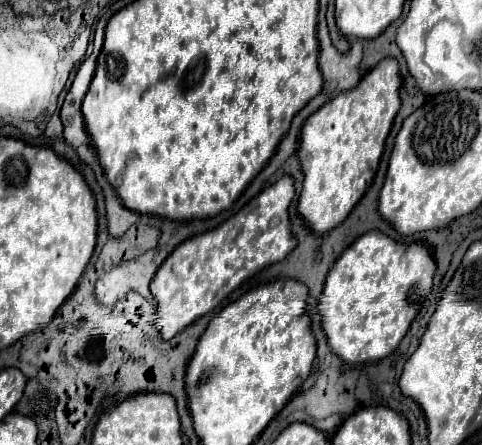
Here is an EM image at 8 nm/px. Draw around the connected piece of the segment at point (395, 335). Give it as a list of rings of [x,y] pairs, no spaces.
[[[371,230],[357,238],[333,264],[319,296],[321,326],[343,368],[389,356],[407,334],[435,276],[435,262],[423,244],[401,244]]]

